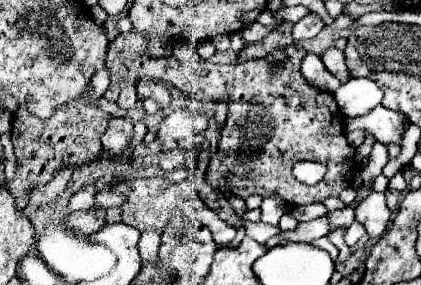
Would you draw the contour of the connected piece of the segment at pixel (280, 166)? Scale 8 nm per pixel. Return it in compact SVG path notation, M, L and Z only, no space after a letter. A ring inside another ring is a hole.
M285 44L283 48L285 48L285 56L287 56L287 60L283 64L271 64L265 58L261 58L257 62L235 64L235 66L227 66L227 64L217 66L207 60L183 64L173 56L149 58L149 62L145 66L145 78L157 80L157 82L167 82L167 84L183 90L183 94L187 94L189 98L199 100L201 104L217 102L219 98L227 102L227 106L229 106L227 126L221 132L219 150L211 156L207 172L205 172L207 184L211 184L221 194L225 194L225 196L229 194L229 196L235 196L241 200L247 200L249 196L255 196L255 194L261 198L269 198L269 196L277 194L277 196L281 196L281 200L285 204L293 204L293 206L323 202L325 198L339 198L339 192L349 186L345 176L353 170L353 150L355 148L347 142L347 138L343 134L343 126L341 126L343 118L341 118L341 112L337 108L333 94L311 86L301 74L299 66L307 54L305 48L301 48L299 44ZM299 160L313 160L313 162L321 162L327 166L327 174L323 176L323 180L317 186L305 186L295 180L293 164Z

